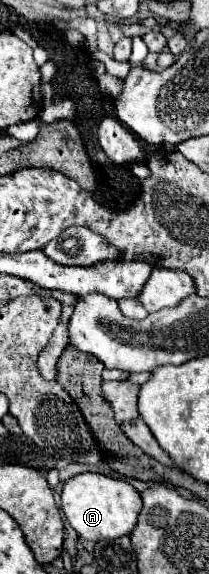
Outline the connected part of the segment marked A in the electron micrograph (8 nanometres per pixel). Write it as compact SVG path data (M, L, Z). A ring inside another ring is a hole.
M87 472L87 474L77 474L63 484L61 506L67 522L81 538L99 542L131 534L141 510L141 496L125 480L115 480L103 474Z

